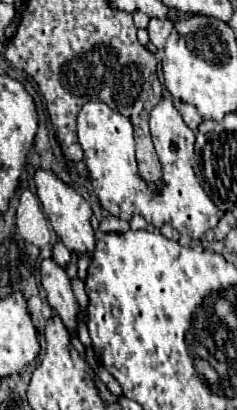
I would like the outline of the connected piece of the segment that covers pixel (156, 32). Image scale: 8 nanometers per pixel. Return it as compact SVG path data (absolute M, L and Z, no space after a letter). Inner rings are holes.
M153 18L153 20L149 22L147 30L149 30L149 38L151 38L151 42L153 42L157 48L163 48L165 42L167 42L167 38L169 38L169 34L171 34L171 30L173 30L173 22Z

